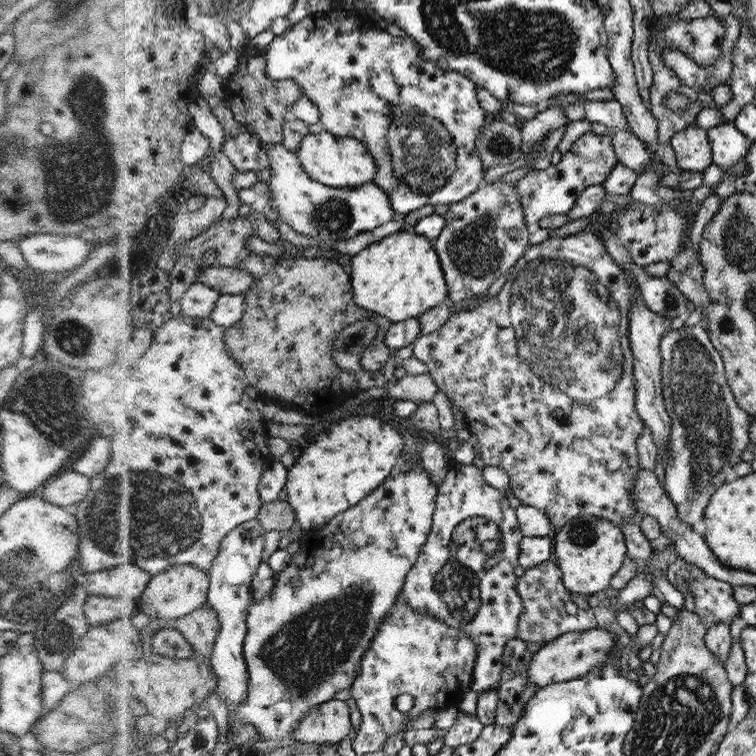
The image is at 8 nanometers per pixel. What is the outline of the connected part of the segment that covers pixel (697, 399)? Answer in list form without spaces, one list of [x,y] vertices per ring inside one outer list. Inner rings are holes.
[[[702,324],[694,327],[672,329],[660,341],[662,353],[663,397],[668,413],[671,414],[671,452],[669,456],[670,467],[664,469],[663,489],[669,500],[676,506],[677,516],[685,524],[694,526],[706,514],[707,506],[711,503],[712,495],[724,483],[732,481],[734,466],[740,462],[740,454],[748,448],[748,418],[750,413],[744,412],[737,400],[730,384],[724,378],[721,353],[711,343],[710,333]]]

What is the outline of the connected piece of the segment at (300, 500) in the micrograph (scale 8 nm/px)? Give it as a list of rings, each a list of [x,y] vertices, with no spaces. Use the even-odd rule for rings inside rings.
[[[352,414],[352,416],[356,416],[356,418],[348,418],[348,420],[340,422],[340,424],[334,424],[334,426],[332,426],[332,428],[328,428],[328,430],[326,430],[324,434],[320,434],[320,436],[316,438],[316,442],[314,442],[314,444],[312,444],[310,448],[306,448],[306,452],[304,452],[304,454],[300,456],[298,464],[291,467],[292,472],[290,472],[289,474],[290,480],[287,484],[288,502],[290,502],[293,506],[294,514],[296,515],[295,521],[300,523],[305,532],[326,526],[338,515],[342,515],[343,512],[350,510],[352,506],[356,506],[356,504],[360,504],[362,500],[367,499],[368,494],[371,494],[371,492],[375,491],[376,488],[380,486],[380,484],[386,482],[387,478],[390,475],[390,472],[392,472],[392,468],[394,468],[394,466],[397,466],[396,462],[398,462],[400,454],[403,453],[403,436],[393,426],[388,426],[388,423],[384,424],[384,421],[380,420],[378,417],[358,416],[357,414]]]

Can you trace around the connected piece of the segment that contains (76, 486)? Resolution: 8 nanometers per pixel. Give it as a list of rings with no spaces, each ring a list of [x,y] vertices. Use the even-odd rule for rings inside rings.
[[[66,471],[51,477],[41,488],[44,498],[59,507],[79,503],[90,490],[90,479],[78,471]]]

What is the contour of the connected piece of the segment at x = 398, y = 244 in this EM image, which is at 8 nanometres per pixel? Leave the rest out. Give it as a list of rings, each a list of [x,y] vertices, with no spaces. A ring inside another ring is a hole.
[[[398,231],[371,244],[351,260],[355,299],[392,323],[417,318],[438,307],[450,293],[434,240],[423,233]]]

